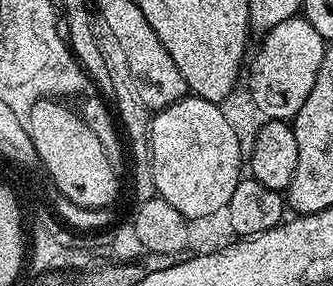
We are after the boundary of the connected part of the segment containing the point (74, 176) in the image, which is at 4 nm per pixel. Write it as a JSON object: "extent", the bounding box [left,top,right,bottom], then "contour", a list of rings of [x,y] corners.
{"extent":[24,98,118,208],"contour":[[[54,98],[38,100],[24,118],[25,128],[47,174],[59,191],[76,206],[108,208],[118,196],[118,176],[114,173],[115,161],[108,158],[100,138],[88,130],[77,111],[65,108],[65,103]]]}

